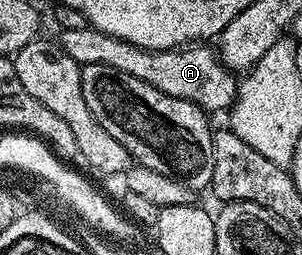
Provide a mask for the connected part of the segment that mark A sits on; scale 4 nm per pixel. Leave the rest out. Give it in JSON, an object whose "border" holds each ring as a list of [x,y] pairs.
{"border":[[[91,25],[78,27],[78,31],[66,29],[59,35],[60,48],[66,50],[70,59],[77,61],[80,66],[102,63],[115,67],[118,71],[126,71],[128,75],[134,75],[136,79],[158,87],[171,97],[194,102],[209,114],[215,115],[219,109],[231,110],[232,102],[236,100],[237,78],[231,69],[221,63],[217,50],[207,49],[207,44],[196,43],[191,47],[178,49],[143,49],[114,35],[106,35],[106,31],[98,31]]]}

